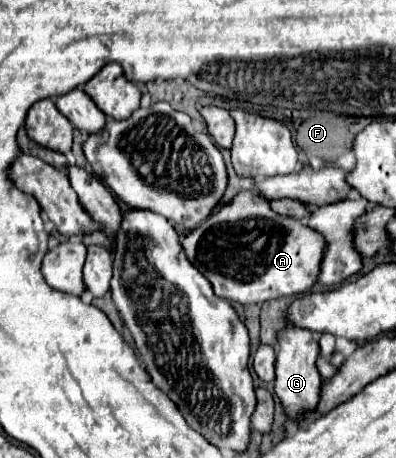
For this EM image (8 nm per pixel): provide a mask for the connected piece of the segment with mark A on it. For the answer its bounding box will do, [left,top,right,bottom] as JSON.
[182,191,322,305]

